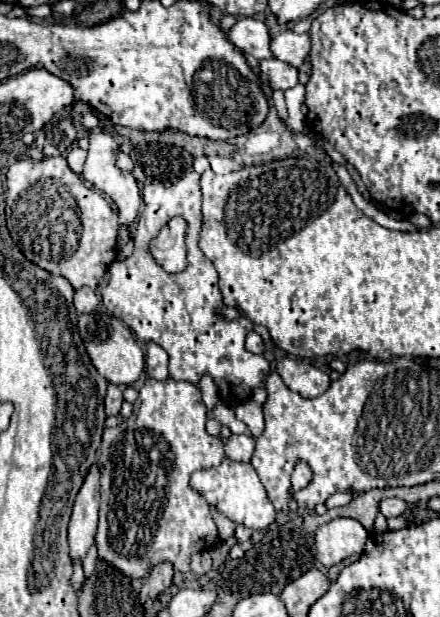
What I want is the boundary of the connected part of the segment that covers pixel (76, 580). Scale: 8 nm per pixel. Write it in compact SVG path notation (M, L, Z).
M76 561L73 564L73 575L71 578L71 583L77 594L79 593L79 591L81 589L81 585L82 585L83 581L84 581L84 571L83 571L82 562Z

